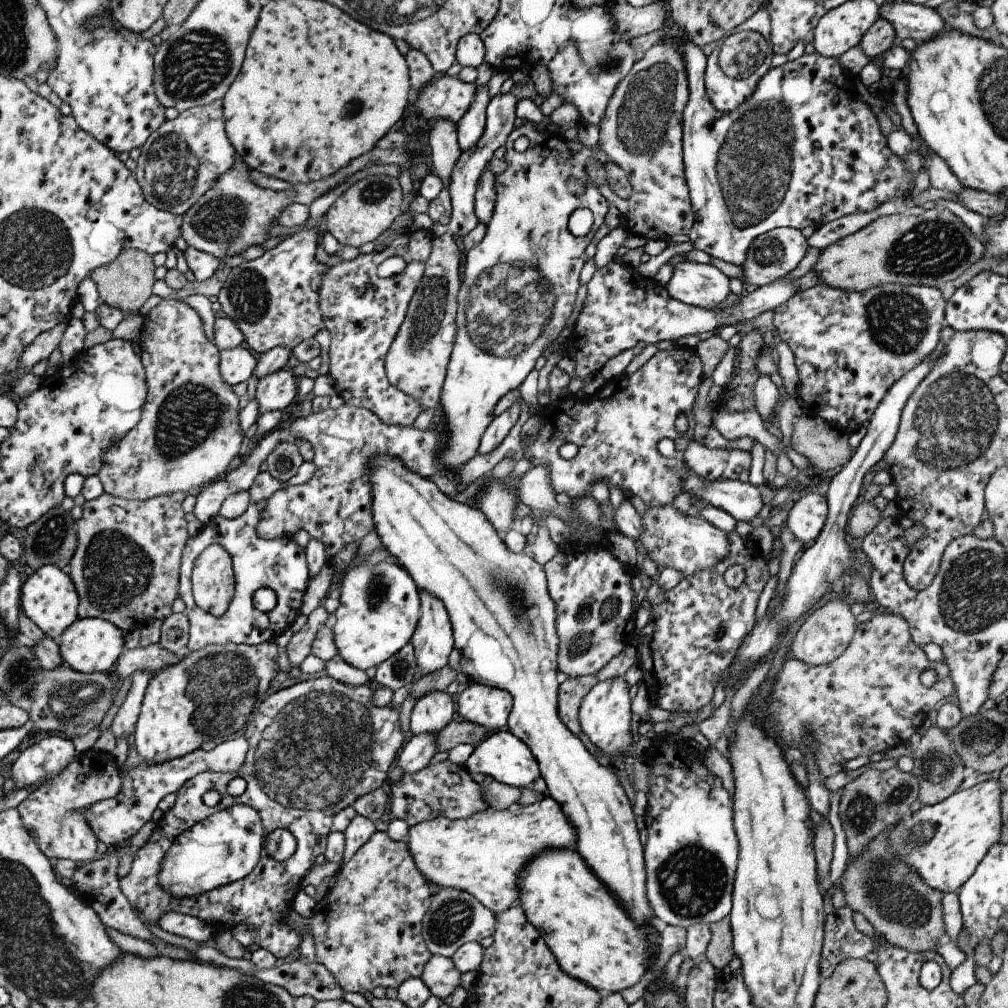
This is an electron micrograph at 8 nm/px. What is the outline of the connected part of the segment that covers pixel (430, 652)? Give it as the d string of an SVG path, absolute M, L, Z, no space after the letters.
M422 591L420 618L412 633L412 644L421 676L444 668L455 647L450 617L442 599Z

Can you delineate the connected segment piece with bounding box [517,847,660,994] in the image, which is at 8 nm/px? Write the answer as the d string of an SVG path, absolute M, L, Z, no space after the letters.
M552 847L551 849L544 849L540 851L534 858L531 858L522 870L520 870L517 878L517 889L519 890L518 904L523 908L524 914L528 922L536 928L540 936L546 941L550 952L554 954L560 968L569 974L572 978L581 980L584 984L595 988L597 991L607 994L621 992L624 988L632 986L640 981L644 973L650 968L652 960L654 960L659 946L659 931L656 929L660 923L655 919L656 924L649 923L646 927L638 926L622 908L617 898L607 889L607 886L592 872L591 868L585 863L585 860L580 856L576 849L565 849L560 847Z

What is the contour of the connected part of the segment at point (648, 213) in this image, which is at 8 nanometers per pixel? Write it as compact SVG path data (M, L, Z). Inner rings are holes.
M665 39L657 45L649 48L641 60L638 60L632 65L629 73L616 85L616 88L612 91L611 99L608 101L605 115L599 122L599 141L598 146L618 165L624 172L627 172L628 178L631 180L633 186L632 195L628 199L618 200L614 202L614 206L620 211L620 224L627 230L628 234L639 236L649 240L662 240L665 244L670 241L672 236L678 236L678 234L688 234L688 231L692 228L694 222L694 211L691 207L691 198L689 195L689 186L686 182L685 168L683 163L683 112L684 107L689 99L689 86L688 77L683 63L682 55L679 53L678 44L676 39Z

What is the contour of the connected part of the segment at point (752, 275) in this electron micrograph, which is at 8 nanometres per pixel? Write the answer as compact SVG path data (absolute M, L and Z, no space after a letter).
M778 227L757 236L748 247L745 261L741 264L744 283L747 288L757 288L769 285L771 282L784 278L792 269L797 267L801 258L808 252L807 238L799 229L792 227Z

